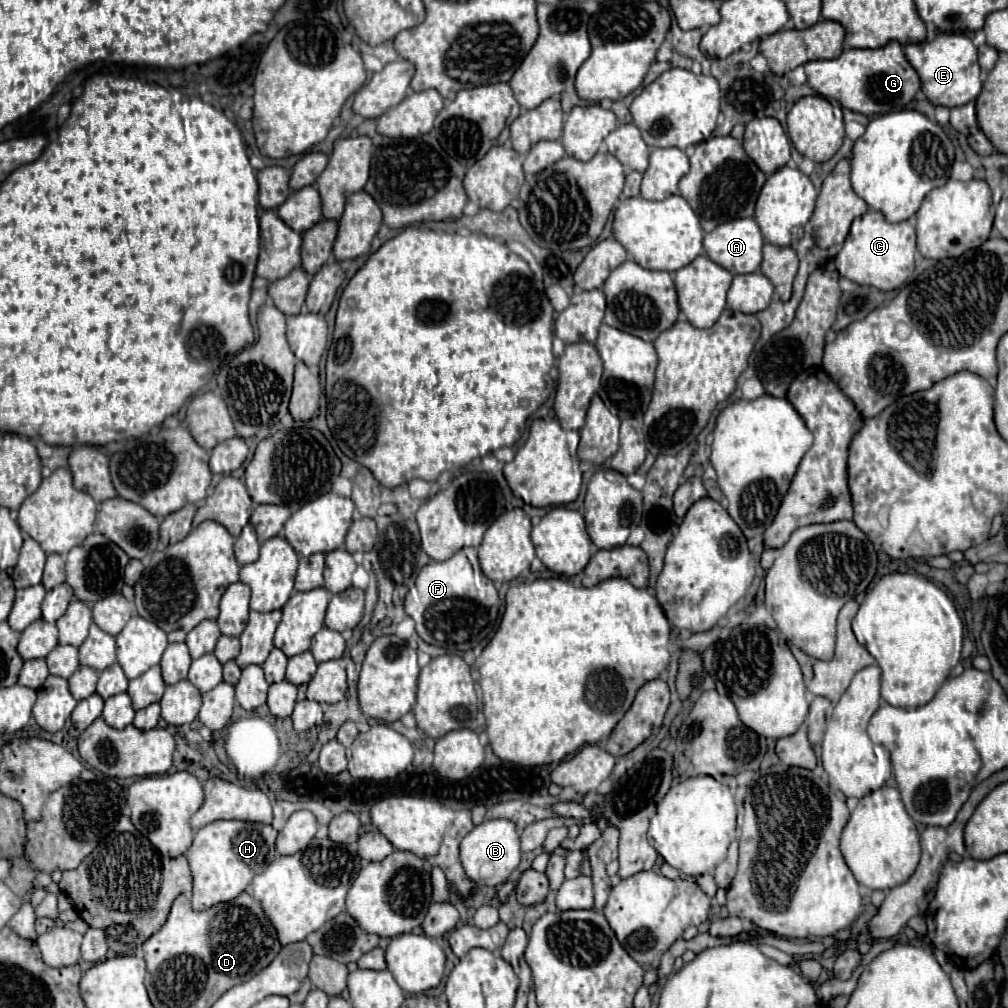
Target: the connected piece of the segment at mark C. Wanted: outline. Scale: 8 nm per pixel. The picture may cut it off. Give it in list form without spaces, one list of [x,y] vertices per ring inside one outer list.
[[[868,211],[854,219],[850,233],[836,255],[839,275],[858,285],[874,285],[880,291],[898,289],[914,271],[916,231],[908,221],[888,223],[882,213]]]

